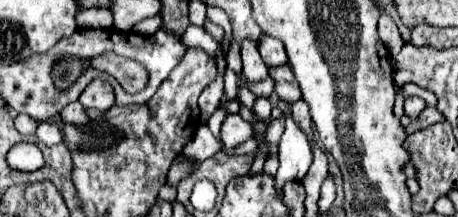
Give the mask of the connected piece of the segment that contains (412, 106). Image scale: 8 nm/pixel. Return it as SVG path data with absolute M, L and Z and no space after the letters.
M408 96L408 98L406 98L406 104L404 104L406 116L416 118L424 108L426 108L426 102L424 102L422 98L418 98L418 96Z

